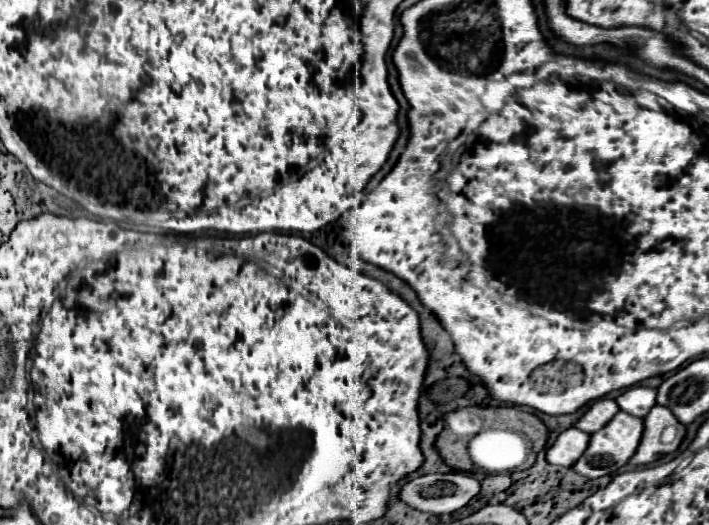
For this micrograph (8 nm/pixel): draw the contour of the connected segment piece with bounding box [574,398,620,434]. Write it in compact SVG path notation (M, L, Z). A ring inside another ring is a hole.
M610 398L596 400L596 402L590 406L590 410L588 410L574 426L576 426L578 430L582 430L582 432L592 434L592 432L600 430L602 426L606 426L606 424L614 418L614 414L616 414L618 410L620 410L618 404L616 404L614 400L610 400Z

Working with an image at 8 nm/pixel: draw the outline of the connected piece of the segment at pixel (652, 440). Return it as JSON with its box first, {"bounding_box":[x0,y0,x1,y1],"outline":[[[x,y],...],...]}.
{"bounding_box":[628,406,686,466],"outline":[[[654,406],[644,418],[644,434],[636,454],[628,460],[632,466],[648,466],[660,460],[662,456],[674,452],[686,428],[676,420],[676,416],[666,406]]]}

